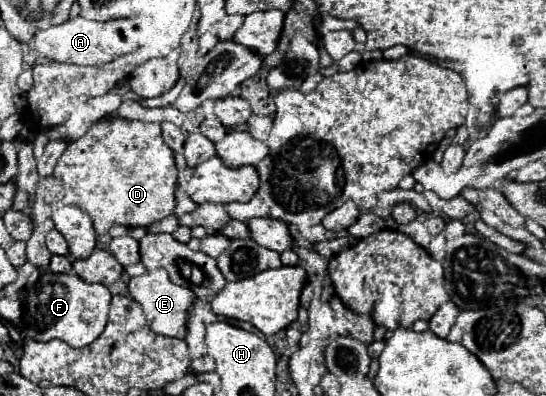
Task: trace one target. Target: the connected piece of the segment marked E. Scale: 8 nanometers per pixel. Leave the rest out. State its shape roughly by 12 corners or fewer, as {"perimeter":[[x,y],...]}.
{"perimeter":[[162,268],[128,282],[146,326],[184,336],[194,292]]}

